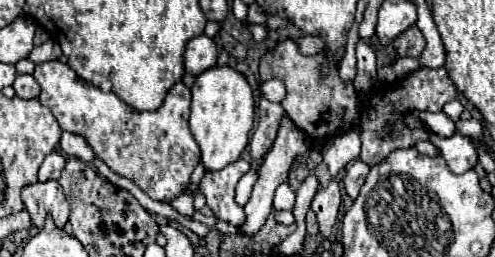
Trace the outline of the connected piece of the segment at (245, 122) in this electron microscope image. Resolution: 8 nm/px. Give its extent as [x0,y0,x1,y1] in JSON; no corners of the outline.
[189,66,255,172]

